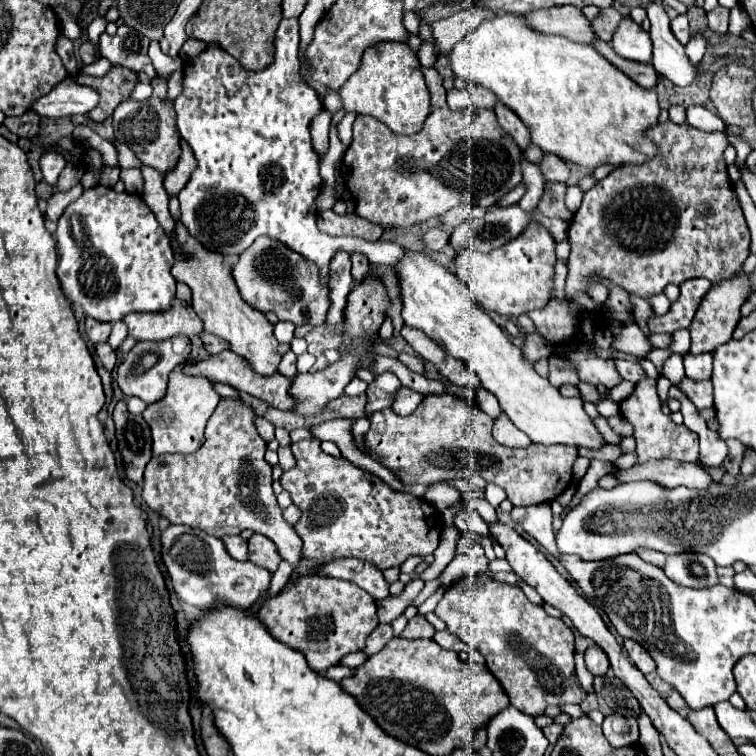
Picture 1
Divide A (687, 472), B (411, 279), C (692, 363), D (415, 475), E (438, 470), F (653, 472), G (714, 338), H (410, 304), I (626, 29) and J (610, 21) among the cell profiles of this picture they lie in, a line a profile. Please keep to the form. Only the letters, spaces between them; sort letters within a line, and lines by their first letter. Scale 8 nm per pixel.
A F
B H
C
D E
G
I
J

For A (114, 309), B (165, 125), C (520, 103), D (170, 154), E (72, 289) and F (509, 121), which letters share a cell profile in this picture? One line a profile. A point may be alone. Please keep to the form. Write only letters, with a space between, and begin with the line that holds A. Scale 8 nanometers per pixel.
A E
B D
C
F

